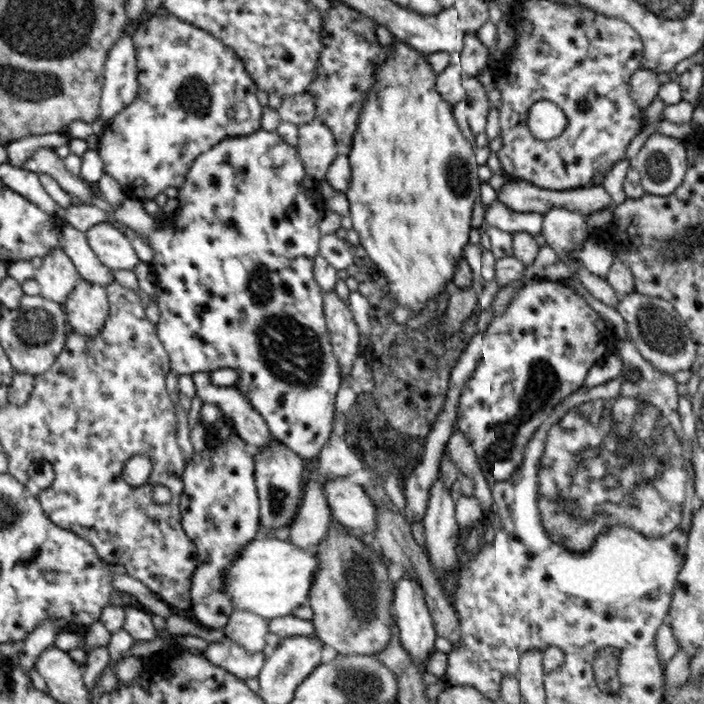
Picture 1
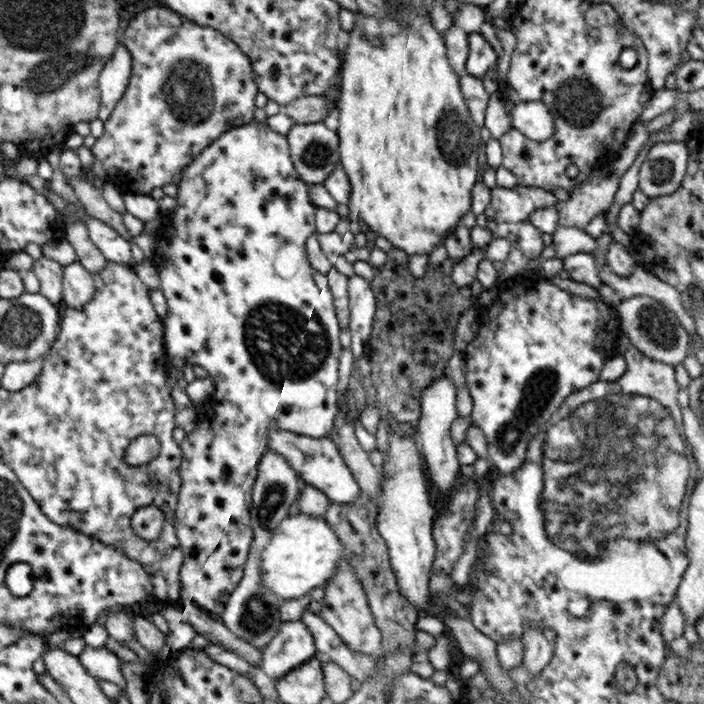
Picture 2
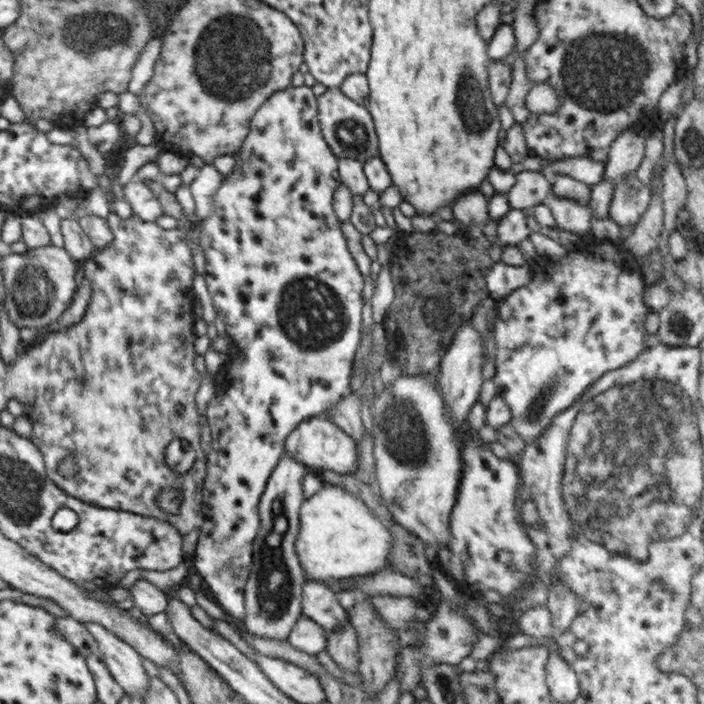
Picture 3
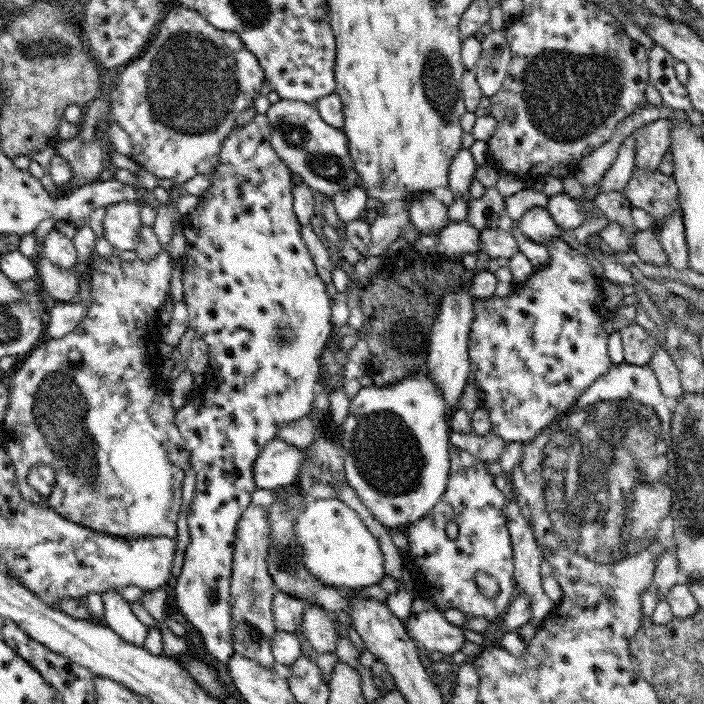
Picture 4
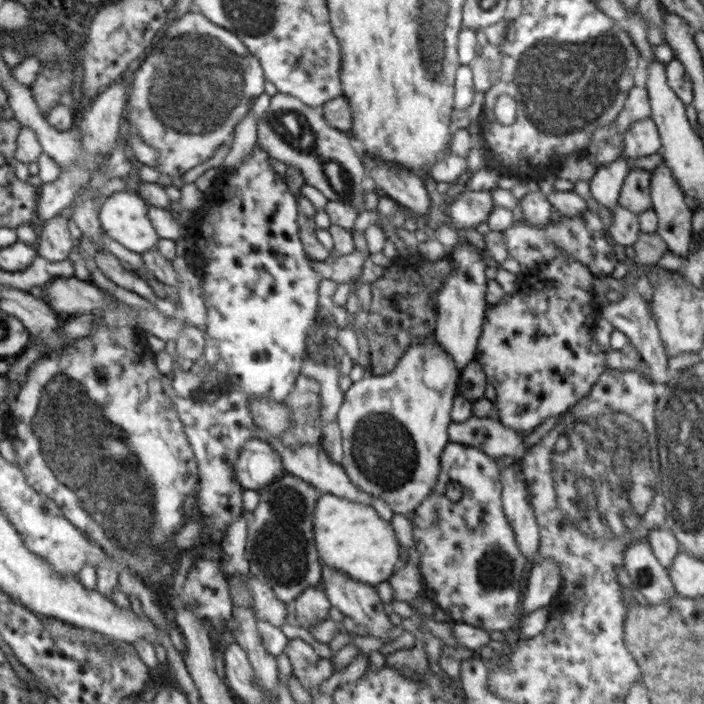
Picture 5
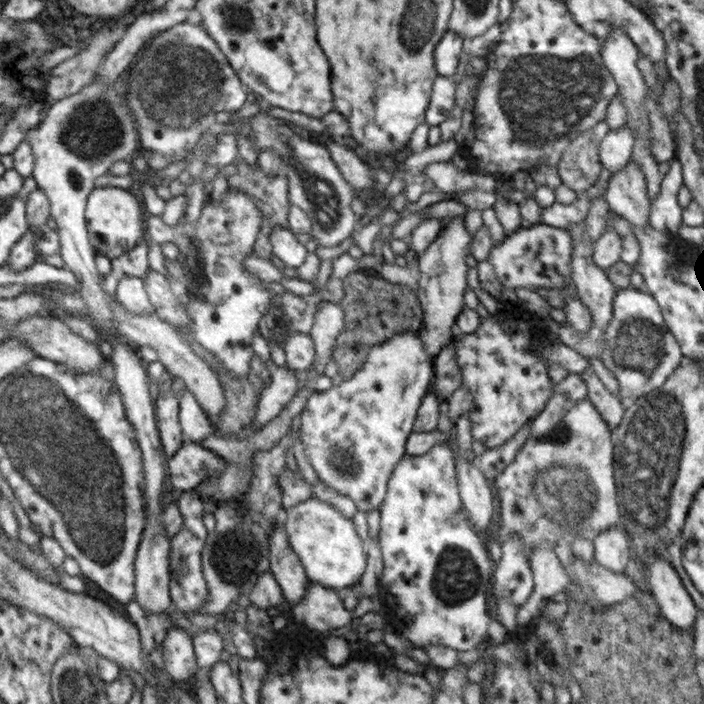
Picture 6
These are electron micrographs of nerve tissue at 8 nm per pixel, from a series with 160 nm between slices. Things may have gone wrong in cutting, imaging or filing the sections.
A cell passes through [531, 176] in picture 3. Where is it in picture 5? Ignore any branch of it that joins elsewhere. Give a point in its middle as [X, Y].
[471, 210]

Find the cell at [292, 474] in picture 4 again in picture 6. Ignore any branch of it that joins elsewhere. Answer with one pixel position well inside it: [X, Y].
[191, 464]

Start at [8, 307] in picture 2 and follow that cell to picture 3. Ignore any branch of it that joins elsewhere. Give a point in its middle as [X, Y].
[38, 285]

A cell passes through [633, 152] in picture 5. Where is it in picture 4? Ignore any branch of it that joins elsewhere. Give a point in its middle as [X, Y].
[652, 142]

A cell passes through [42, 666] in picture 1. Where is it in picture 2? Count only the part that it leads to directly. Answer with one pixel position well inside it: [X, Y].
[83, 689]

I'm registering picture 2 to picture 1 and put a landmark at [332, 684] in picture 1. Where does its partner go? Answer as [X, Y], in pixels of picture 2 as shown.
[332, 668]

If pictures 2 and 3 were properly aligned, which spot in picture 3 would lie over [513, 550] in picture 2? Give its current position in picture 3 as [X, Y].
[537, 541]

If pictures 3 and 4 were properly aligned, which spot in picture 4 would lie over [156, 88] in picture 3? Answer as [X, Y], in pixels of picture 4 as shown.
[118, 114]

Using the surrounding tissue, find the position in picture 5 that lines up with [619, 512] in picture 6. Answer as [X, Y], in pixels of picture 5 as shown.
[659, 485]

